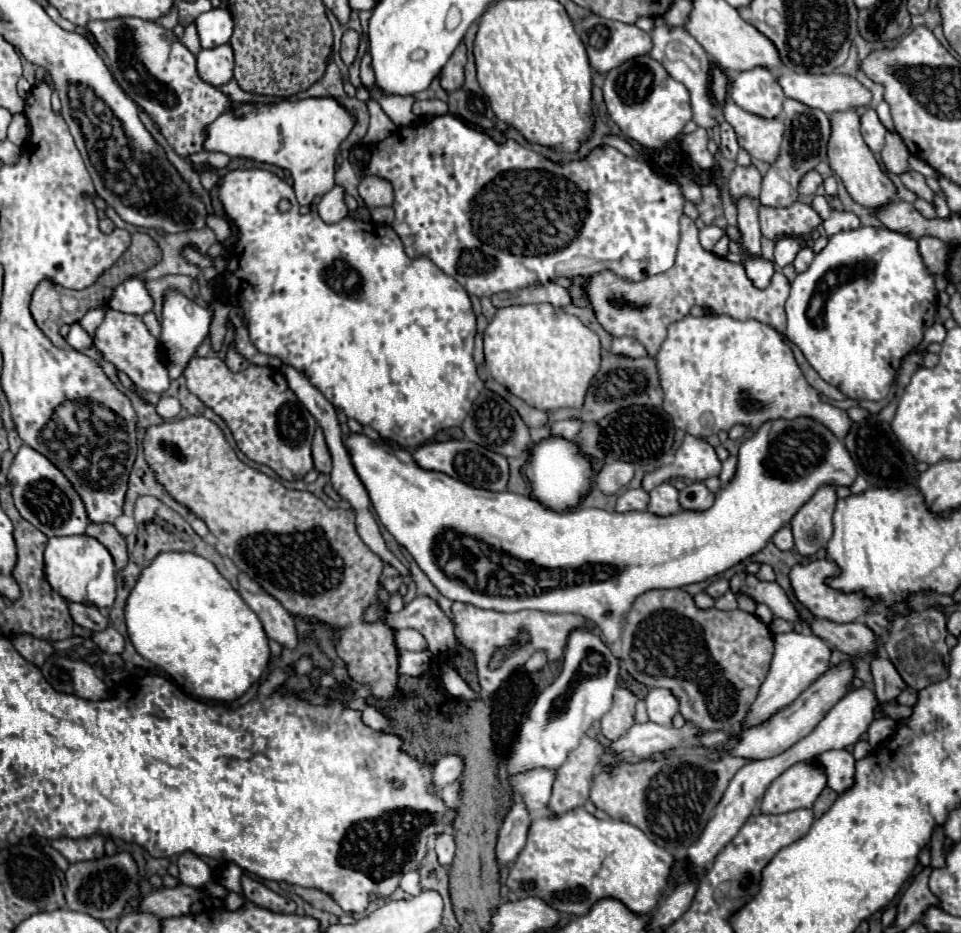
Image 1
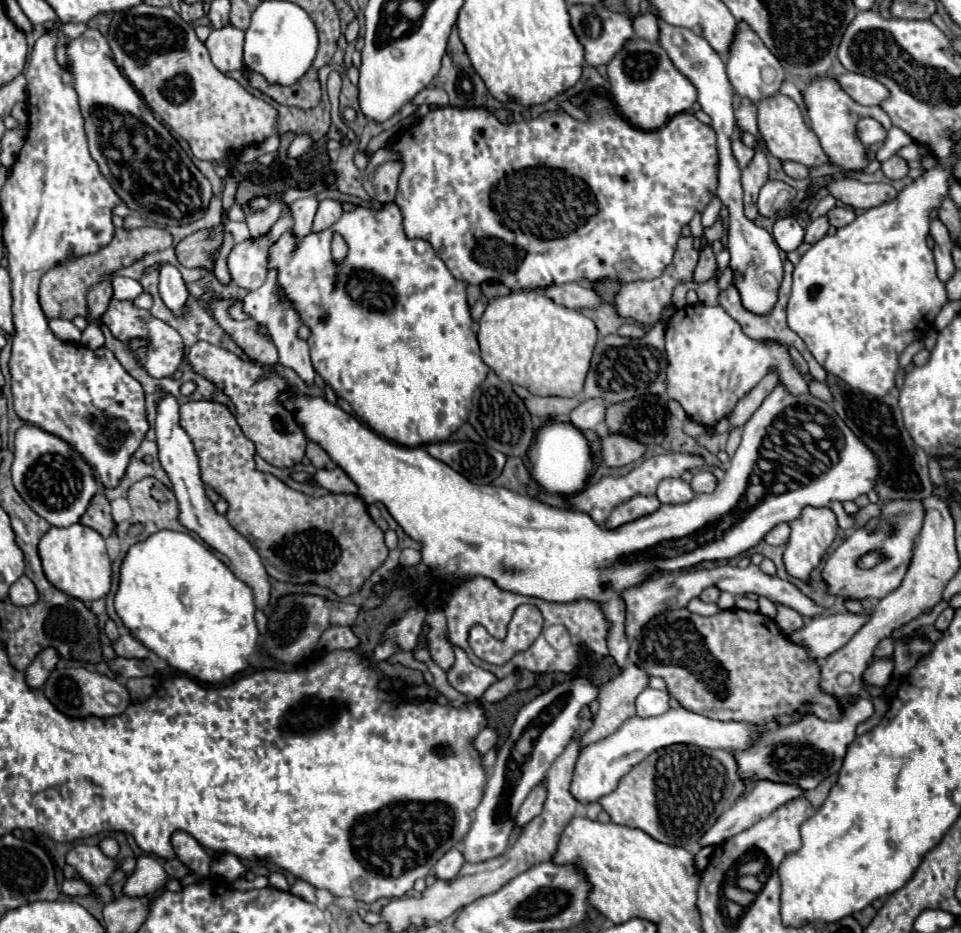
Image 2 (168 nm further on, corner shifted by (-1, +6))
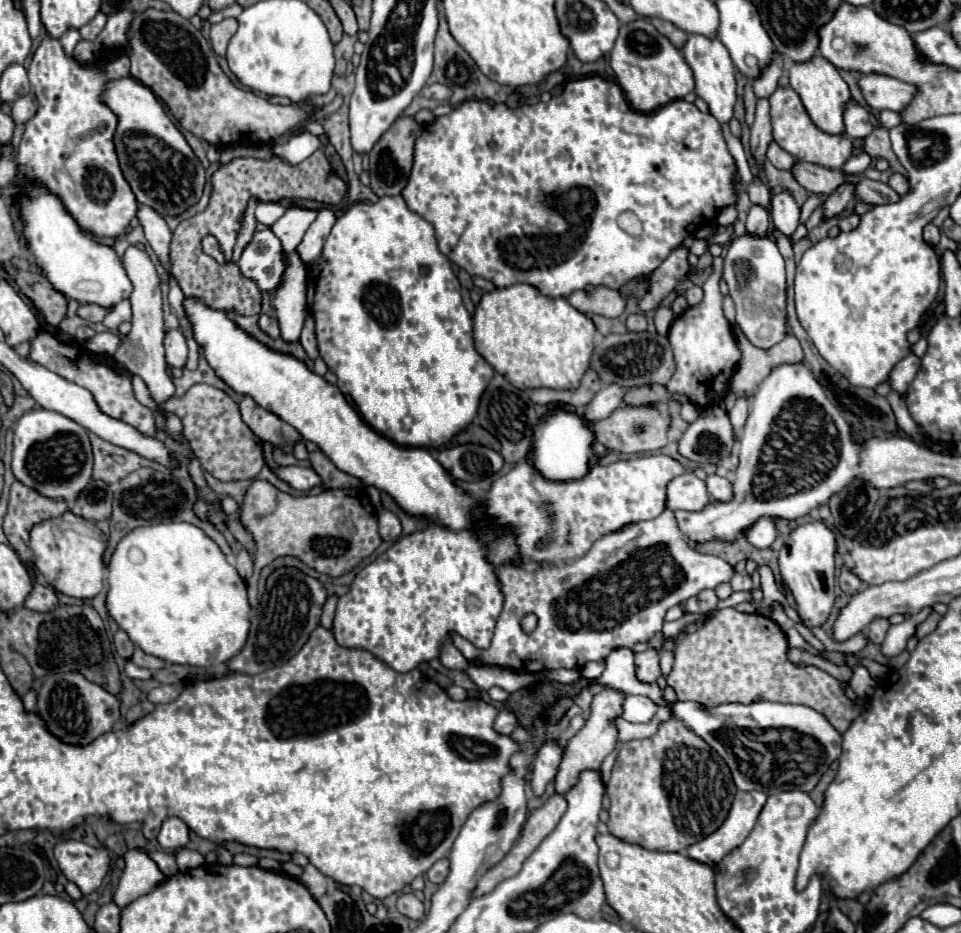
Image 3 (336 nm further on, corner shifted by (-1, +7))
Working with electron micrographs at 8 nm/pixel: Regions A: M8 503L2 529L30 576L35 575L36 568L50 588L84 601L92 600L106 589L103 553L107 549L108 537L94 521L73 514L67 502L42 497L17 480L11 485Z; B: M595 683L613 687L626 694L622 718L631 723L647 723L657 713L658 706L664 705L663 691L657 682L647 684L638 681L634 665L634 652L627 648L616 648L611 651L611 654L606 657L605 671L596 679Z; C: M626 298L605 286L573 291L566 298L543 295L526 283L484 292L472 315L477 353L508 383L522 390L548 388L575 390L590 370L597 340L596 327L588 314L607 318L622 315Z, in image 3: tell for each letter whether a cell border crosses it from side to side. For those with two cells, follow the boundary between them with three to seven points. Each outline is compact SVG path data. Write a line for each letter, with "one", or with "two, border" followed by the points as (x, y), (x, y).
A: two, border (69, 510), (67, 509), (58, 516), (38, 522), (30, 530), (28, 546), (35, 567)
B: two, border (626, 696), (628, 694), (644, 694), (658, 705)
C: two, border (566, 298), (571, 305), (587, 314)

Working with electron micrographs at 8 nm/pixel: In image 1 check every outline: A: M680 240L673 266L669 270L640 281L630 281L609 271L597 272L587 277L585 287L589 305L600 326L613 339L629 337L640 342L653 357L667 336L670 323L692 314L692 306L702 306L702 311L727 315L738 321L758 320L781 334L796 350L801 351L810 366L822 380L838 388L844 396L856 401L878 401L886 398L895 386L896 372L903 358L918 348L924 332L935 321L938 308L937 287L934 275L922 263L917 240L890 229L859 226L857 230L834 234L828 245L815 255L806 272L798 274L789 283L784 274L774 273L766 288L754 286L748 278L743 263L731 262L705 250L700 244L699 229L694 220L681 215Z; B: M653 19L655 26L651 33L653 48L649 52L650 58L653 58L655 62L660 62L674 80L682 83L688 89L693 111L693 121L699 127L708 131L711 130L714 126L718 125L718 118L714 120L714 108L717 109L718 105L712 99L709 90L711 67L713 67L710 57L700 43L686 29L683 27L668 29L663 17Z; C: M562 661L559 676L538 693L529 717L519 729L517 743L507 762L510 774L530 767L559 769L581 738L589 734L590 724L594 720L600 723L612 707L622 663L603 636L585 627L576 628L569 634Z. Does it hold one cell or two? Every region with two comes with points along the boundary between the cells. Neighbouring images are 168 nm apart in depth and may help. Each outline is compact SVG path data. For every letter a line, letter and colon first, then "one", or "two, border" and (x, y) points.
A: two, border (791, 283), (784, 305), (786, 317), (785, 334)
B: one
C: one

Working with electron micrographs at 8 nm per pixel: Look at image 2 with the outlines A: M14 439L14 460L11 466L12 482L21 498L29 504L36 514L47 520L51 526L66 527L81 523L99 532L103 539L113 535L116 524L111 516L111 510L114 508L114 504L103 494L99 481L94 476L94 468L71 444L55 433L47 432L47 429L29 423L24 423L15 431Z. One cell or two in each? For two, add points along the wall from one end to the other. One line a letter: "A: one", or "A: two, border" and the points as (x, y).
A: two, border (100, 490), (90, 498), (86, 510), (79, 517), (78, 522)

